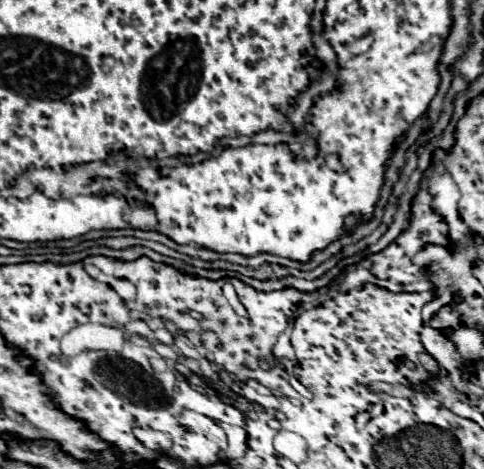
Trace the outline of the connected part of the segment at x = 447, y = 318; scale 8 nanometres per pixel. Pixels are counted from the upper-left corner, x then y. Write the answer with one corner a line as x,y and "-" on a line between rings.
455,302
443,306
441,310
437,310
437,314
433,316
431,320
431,326
433,328
439,328
439,330
445,330
445,328
459,328
463,324
461,316
459,316
459,310
455,308

